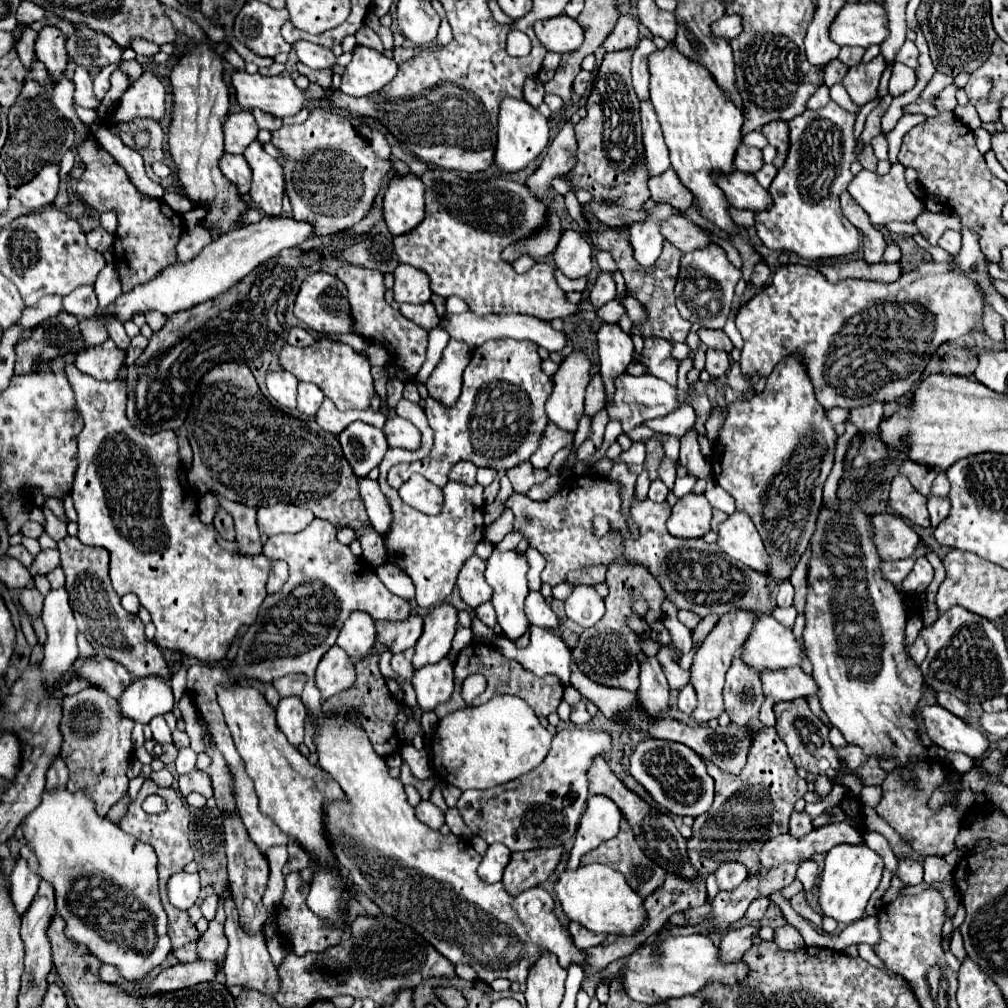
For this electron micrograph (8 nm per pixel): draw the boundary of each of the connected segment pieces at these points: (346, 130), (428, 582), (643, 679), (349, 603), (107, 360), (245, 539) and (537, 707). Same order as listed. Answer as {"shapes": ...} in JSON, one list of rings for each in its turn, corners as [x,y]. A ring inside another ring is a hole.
{"shapes":[[[[310,107],[310,115],[302,125],[282,125],[272,133],[270,141],[280,151],[278,161],[284,171],[284,191],[292,205],[292,219],[312,223],[312,227],[316,227],[312,235],[332,235],[358,223],[372,209],[374,197],[392,169],[388,159],[374,155],[370,143],[356,133],[342,113],[328,111],[324,107]]],[[[400,399],[396,405],[396,415],[414,423],[414,427],[420,429],[420,433],[422,433],[422,441],[420,441],[420,447],[416,451],[390,449],[380,463],[378,483],[380,483],[380,489],[392,507],[394,523],[406,523],[406,525],[394,525],[394,533],[390,533],[390,561],[396,563],[400,569],[404,569],[410,575],[410,579],[416,585],[416,595],[420,597],[420,607],[428,609],[428,607],[434,607],[438,603],[444,603],[444,599],[452,593],[452,589],[456,585],[456,579],[458,579],[458,573],[460,573],[464,561],[474,553],[476,543],[484,539],[484,523],[482,523],[482,533],[480,533],[480,511],[478,511],[478,525],[476,525],[476,513],[474,513],[476,505],[480,509],[480,503],[482,503],[482,499],[480,499],[482,487],[480,485],[468,487],[464,483],[446,483],[444,485],[444,495],[446,495],[444,509],[436,517],[428,517],[428,515],[416,511],[414,507],[406,505],[400,499],[398,491],[388,487],[386,473],[390,467],[394,467],[398,463],[412,463],[416,459],[424,459],[428,455],[428,451],[432,449],[434,435],[432,435],[428,421],[426,421],[424,411],[416,403]]],[[[646,657],[640,663],[640,689],[638,697],[644,711],[652,717],[660,717],[668,707],[668,681],[664,677],[658,657]]],[[[314,519],[304,531],[296,535],[272,535],[264,543],[264,555],[272,559],[282,559],[288,563],[288,581],[284,583],[282,591],[276,595],[268,595],[260,607],[260,615],[252,627],[248,627],[246,635],[238,643],[238,653],[232,659],[232,667],[212,667],[212,665],[192,665],[188,669],[188,683],[186,689],[194,701],[196,711],[208,723],[214,743],[218,751],[228,761],[232,779],[232,793],[236,793],[236,807],[242,817],[242,823],[258,845],[260,853],[274,845],[288,843],[288,837],[258,809],[258,795],[254,791],[254,783],[248,779],[244,771],[244,763],[232,743],[228,725],[224,723],[224,715],[216,701],[216,685],[234,687],[240,681],[256,679],[262,683],[274,681],[276,677],[284,677],[288,673],[302,673],[306,675],[304,685],[304,705],[310,713],[322,711],[320,691],[314,683],[314,671],[322,655],[336,643],[340,627],[350,617],[352,611],[364,611],[372,619],[390,619],[402,621],[412,615],[412,607],[408,601],[390,593],[384,583],[374,575],[374,567],[362,559],[358,559],[350,547],[342,545],[336,539],[336,527],[328,521]]],[[[108,339],[106,343],[98,345],[98,347],[80,351],[74,361],[74,365],[82,373],[86,373],[98,381],[114,381],[122,363],[124,363],[124,353],[112,343],[112,339]]],[[[211,491],[217,496],[220,506],[224,507],[234,517],[238,555],[262,553],[260,533],[258,533],[258,525],[256,525],[256,511],[242,505],[242,503],[234,503],[234,501],[222,497],[217,491]]],[[[470,643],[468,647],[464,647],[464,649],[460,651],[460,655],[458,655],[458,659],[456,659],[456,663],[454,663],[454,693],[452,693],[452,697],[450,697],[448,703],[436,707],[434,713],[438,715],[438,719],[444,719],[444,715],[450,715],[450,713],[454,713],[454,711],[458,711],[458,709],[466,709],[466,707],[468,707],[468,703],[460,697],[460,689],[462,689],[462,681],[464,681],[468,675],[472,675],[472,673],[482,673],[482,675],[488,679],[488,689],[486,689],[480,697],[476,697],[476,699],[472,701],[472,705],[482,705],[482,703],[486,703],[488,699],[492,699],[494,695],[506,693],[506,695],[516,695],[516,697],[524,699],[524,701],[534,709],[534,713],[536,713],[538,717],[540,717],[540,715],[548,717],[550,713],[554,713],[554,711],[558,709],[558,705],[560,705],[560,701],[562,701],[562,689],[564,689],[564,687],[562,687],[562,683],[560,683],[556,677],[552,677],[552,675],[536,677],[534,673],[522,669],[520,663],[502,657],[492,645]]]]}

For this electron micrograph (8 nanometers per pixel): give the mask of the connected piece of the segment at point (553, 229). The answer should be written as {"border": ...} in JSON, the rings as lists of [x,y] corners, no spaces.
{"border":[[[550,211],[548,225],[544,229],[540,229],[536,235],[528,237],[524,241],[518,241],[518,243],[506,247],[506,251],[502,251],[504,261],[514,263],[514,259],[518,259],[520,255],[530,255],[534,259],[542,259],[556,249],[558,239],[560,239],[560,219],[556,213]]]}

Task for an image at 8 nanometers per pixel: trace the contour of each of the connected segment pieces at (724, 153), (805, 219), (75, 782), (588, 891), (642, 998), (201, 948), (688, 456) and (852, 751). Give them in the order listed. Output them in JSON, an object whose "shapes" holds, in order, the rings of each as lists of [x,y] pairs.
{"shapes":[[[[670,43],[658,49],[648,59],[650,65],[650,101],[656,109],[660,127],[664,131],[666,145],[670,149],[672,169],[680,181],[694,193],[702,217],[724,229],[736,233],[736,223],[728,215],[728,201],[720,187],[716,187],[710,171],[720,169],[722,173],[734,171],[732,157],[736,147],[742,143],[742,111],[720,91],[720,85],[712,79],[710,71],[696,61],[690,61],[684,53],[676,51]]],[[[830,101],[822,109],[806,109],[796,119],[788,121],[790,127],[790,147],[788,147],[788,159],[784,161],[784,167],[778,169],[776,179],[768,187],[768,193],[772,197],[772,203],[768,209],[756,213],[756,233],[760,241],[768,249],[782,249],[782,251],[794,251],[800,257],[808,261],[820,261],[836,255],[850,255],[858,249],[858,229],[844,219],[840,211],[840,195],[846,191],[848,183],[852,181],[850,165],[852,165],[852,129],[854,129],[854,115],[840,109],[834,101]]],[[[88,687],[72,697],[62,699],[60,757],[66,761],[70,771],[66,787],[70,791],[84,789],[92,797],[100,817],[106,817],[108,809],[128,791],[126,767],[134,751],[130,741],[132,727],[134,723],[130,719],[120,719],[118,701],[108,697],[108,693],[98,687]]],[[[592,863],[584,867],[580,865],[574,871],[564,871],[554,885],[554,895],[560,901],[562,911],[570,921],[580,923],[582,927],[594,933],[634,935],[646,921],[646,911],[640,895],[636,895],[630,889],[624,875],[600,863]]],[[[686,935],[686,937],[666,937],[642,943],[634,953],[628,955],[628,961],[622,965],[622,987],[630,999],[646,1005],[656,1005],[670,997],[694,995],[712,981],[726,985],[746,979],[748,967],[738,959],[730,965],[722,963],[718,957],[718,947],[704,935]]],[[[220,901],[216,917],[210,921],[208,931],[198,941],[198,959],[214,961],[214,963],[218,963],[218,967],[222,967],[224,955],[228,949],[228,941],[224,935],[224,921],[226,921],[226,915],[224,915],[224,907]]],[[[690,429],[680,441],[682,441],[682,447],[680,447],[680,461],[678,465],[686,467],[688,475],[696,477],[696,479],[710,479],[712,477],[712,469],[710,465],[706,463],[704,455],[700,453],[700,447],[698,447],[698,441],[696,441],[696,429]]],[[[842,747],[838,751],[838,761],[846,763],[850,769],[858,769],[862,763],[866,763],[866,757],[862,751],[858,751],[858,747]]]]}

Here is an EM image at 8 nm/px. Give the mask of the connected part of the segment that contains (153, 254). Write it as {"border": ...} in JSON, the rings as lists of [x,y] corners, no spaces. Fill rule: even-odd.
{"border":[[[90,133],[78,145],[78,155],[84,163],[84,175],[76,187],[80,199],[86,205],[94,207],[98,213],[114,211],[118,215],[118,229],[114,239],[114,265],[122,283],[122,291],[130,291],[134,285],[140,285],[156,277],[156,275],[174,261],[176,243],[180,235],[184,235],[182,215],[172,211],[164,201],[142,195],[126,171],[116,163],[110,153],[106,153],[96,137]]]}

